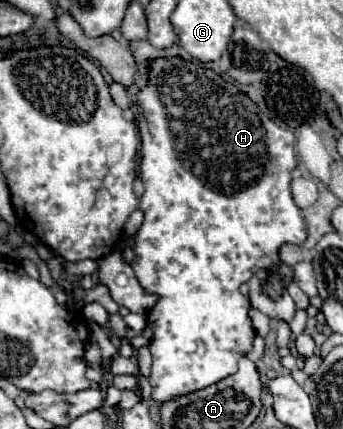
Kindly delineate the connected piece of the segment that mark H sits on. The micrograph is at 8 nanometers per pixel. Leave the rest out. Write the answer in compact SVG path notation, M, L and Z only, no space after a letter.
M182 56L172 58L154 58L148 64L148 84L140 88L138 92L138 104L144 112L144 118L148 122L150 136L142 138L142 160L140 160L140 178L144 184L144 194L140 198L140 210L144 212L144 224L134 236L134 260L132 268L142 284L142 288L148 294L156 294L160 300L148 310L148 326L152 328L152 340L150 340L150 352L152 352L152 398L156 406L160 402L166 402L168 398L188 394L200 388L206 388L230 374L236 372L236 364L242 358L244 352L252 348L254 328L248 318L250 302L240 294L240 284L248 282L256 272L268 270L278 266L278 248L282 244L304 244L306 242L306 226L302 218L302 210L294 204L290 194L290 180L292 180L292 168L296 168L296 152L294 152L294 134L274 124L270 118L266 118L258 106L240 90L228 76L216 74L212 68L184 60Z

